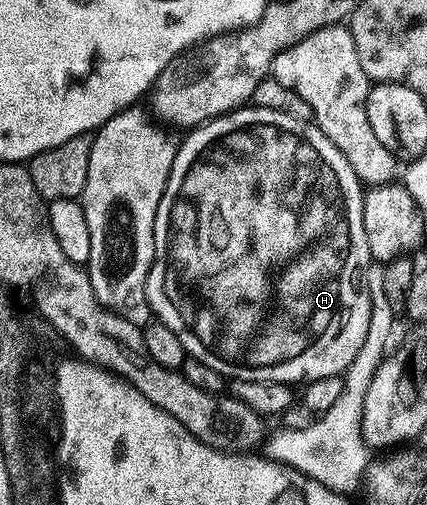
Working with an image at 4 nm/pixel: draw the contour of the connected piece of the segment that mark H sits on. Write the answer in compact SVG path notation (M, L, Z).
M254 104L248 105L246 108L232 110L230 114L223 114L219 118L211 119L210 122L204 122L202 126L194 127L188 134L191 135L184 142L178 143L175 159L169 172L169 180L165 184L165 192L161 196L161 204L157 208L157 216L155 217L155 259L147 277L147 302L151 305L152 315L169 328L173 328L177 340L181 340L181 344L186 348L190 357L209 364L209 368L221 372L224 379L227 380L265 380L266 382L306 384L325 376L343 374L353 358L357 356L357 352L360 351L361 344L365 341L366 332L369 330L371 300L369 291L364 288L364 278L373 263L369 252L369 240L365 240L365 224L363 223L363 195L365 190L359 177L353 172L353 168L349 168L349 160L345 160L345 156L341 156L338 148L325 137L318 126L311 122L302 122L293 116L285 116L285 112L273 112Z

